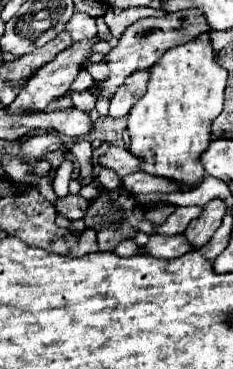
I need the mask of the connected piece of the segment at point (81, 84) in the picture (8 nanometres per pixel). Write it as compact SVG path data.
M82 69L77 76L76 80L71 85L71 90L74 91L84 91L90 88L91 84L94 82L92 76L89 74L87 69Z

